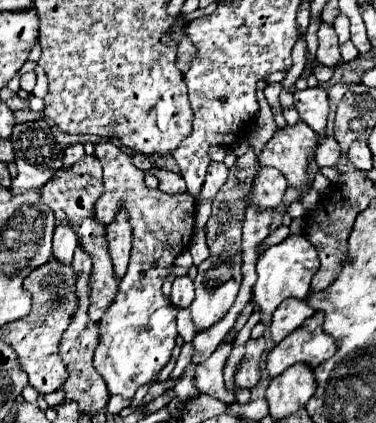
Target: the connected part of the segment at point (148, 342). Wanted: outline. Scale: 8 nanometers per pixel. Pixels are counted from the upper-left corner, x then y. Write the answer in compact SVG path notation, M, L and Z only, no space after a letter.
M111 141L95 145L95 155L103 167L104 191L93 205L95 219L109 225L116 214L125 209L131 223L133 249L127 275L119 283L119 291L111 307L99 321L99 347L95 351L95 369L105 379L111 395L131 399L135 391L153 381L153 377L169 363L175 347L177 307L163 295L161 285L179 253L189 247L195 227L195 199L189 193L167 195L145 185L145 173L133 165L131 155L123 153Z

